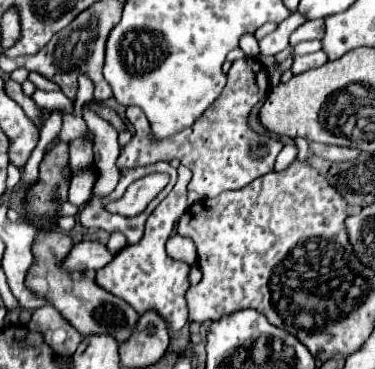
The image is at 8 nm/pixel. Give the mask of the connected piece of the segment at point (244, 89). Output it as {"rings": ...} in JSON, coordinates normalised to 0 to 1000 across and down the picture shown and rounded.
{"rings":[[[683,157],[629,163],[608,195],[608,228],[587,255],[587,271],[555,293],[523,336],[469,369],[437,379],[405,379],[405,358],[384,304],[368,287],[347,287],[336,298],[336,320],[357,341],[352,379],[320,401],[315,455],[363,455],[395,450],[416,439],[453,439],[475,428],[496,455],[512,461],[512,488],[501,515],[528,520],[539,537],[581,531],[597,515],[635,515],[672,488],[731,461],[731,439],[741,412],[752,407],[752,385],[736,369],[699,369],[667,347],[661,314],[672,293],[699,276],[715,255],[715,195]]]}

